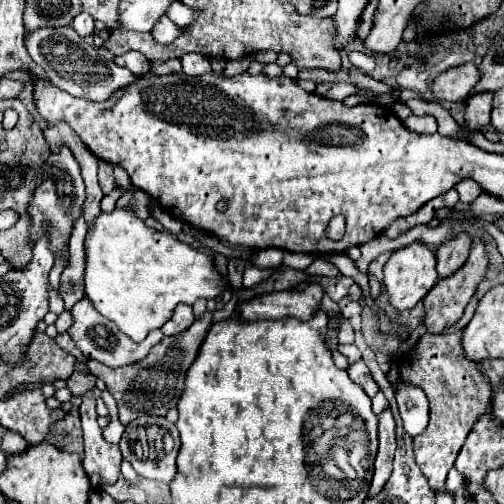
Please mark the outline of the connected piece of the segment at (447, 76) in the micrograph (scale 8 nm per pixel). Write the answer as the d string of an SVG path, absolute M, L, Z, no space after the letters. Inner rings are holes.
M468 62L436 76L432 82L432 94L438 100L462 102L468 96L468 92L476 86L478 80L480 80L480 72L476 64Z

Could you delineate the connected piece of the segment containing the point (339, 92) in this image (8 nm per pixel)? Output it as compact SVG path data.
M322 82L322 84L318 84L316 94L322 98L328 98L328 100L344 100L346 96L356 96L358 90L352 84L344 84L344 82L340 82L340 84Z

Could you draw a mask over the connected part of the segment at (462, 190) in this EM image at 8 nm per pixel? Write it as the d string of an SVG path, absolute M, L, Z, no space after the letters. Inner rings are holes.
M464 180L464 182L456 184L456 192L460 194L462 204L472 204L482 194L482 188L474 180Z

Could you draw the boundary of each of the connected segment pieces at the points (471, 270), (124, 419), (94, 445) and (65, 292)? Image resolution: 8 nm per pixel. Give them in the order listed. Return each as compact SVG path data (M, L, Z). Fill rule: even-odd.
M478 240L478 242L472 244L468 262L466 262L456 274L448 276L448 278L444 278L444 280L438 280L438 284L424 296L424 308L426 308L424 326L426 326L426 330L428 330L430 334L442 334L442 330L446 330L448 326L456 324L456 322L462 318L468 300L472 298L472 294L476 292L476 286L478 286L480 280L484 278L486 266L488 266L486 250L484 250L484 244Z
M206 312L202 318L198 318L188 330L184 330L178 336L168 336L162 342L158 342L150 354L136 362L136 364L128 364L122 368L108 368L96 360L88 360L86 366L88 370L104 380L106 390L116 398L118 404L118 412L120 412L120 422L124 426L128 426L132 420L140 418L142 414L148 416L166 416L166 412L170 408L176 408L182 392L184 392L184 378L186 372L190 368L190 364L196 360L198 356L198 348L206 338L208 328L212 326L212 314Z
M88 390L82 396L80 404L80 416L82 416L82 430L84 430L84 460L82 466L90 478L90 484L94 488L100 488L104 484L112 484L118 480L120 474L120 448L118 444L108 444L102 438L102 430L96 422L96 398L92 390Z
M80 218L70 238L70 264L60 278L60 296L66 310L72 310L72 306L84 296L84 236L86 224L84 218Z

